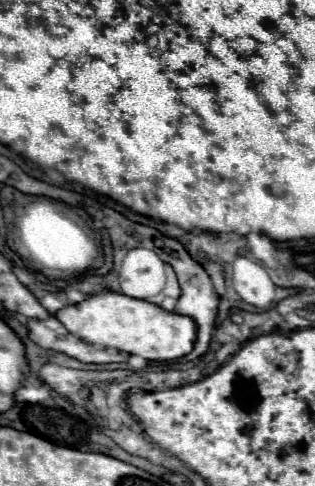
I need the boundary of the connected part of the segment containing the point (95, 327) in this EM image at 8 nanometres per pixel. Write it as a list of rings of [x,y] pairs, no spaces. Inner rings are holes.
[[[113,290],[89,296],[79,304],[59,310],[55,316],[65,324],[71,334],[93,346],[117,348],[129,354],[137,354],[149,362],[167,362],[181,358],[193,350],[193,342],[197,340],[197,324],[193,322],[193,318],[167,312],[157,304],[129,298]]]

